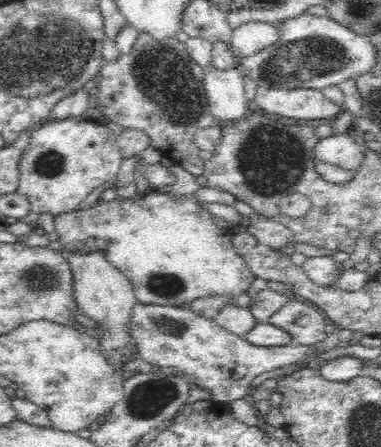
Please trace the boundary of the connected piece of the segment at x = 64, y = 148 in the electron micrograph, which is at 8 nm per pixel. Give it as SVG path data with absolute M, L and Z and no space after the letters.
M92 116L43 122L32 131L28 147L21 158L17 193L28 199L30 211L37 215L50 214L54 217L65 212L77 211L81 202L93 190L117 178L122 157L115 137L116 134L104 121Z

